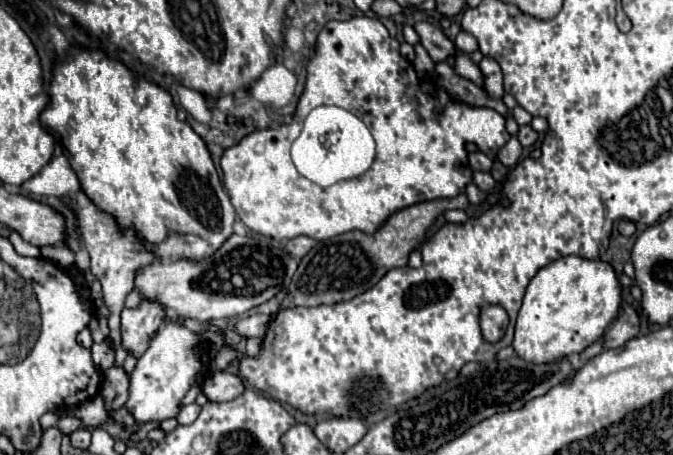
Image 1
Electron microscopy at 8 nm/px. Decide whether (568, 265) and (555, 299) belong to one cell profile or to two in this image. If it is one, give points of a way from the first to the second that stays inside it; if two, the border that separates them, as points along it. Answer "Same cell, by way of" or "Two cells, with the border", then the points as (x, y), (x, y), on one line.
Same cell, by way of (559, 284), (549, 290), (552, 299)

